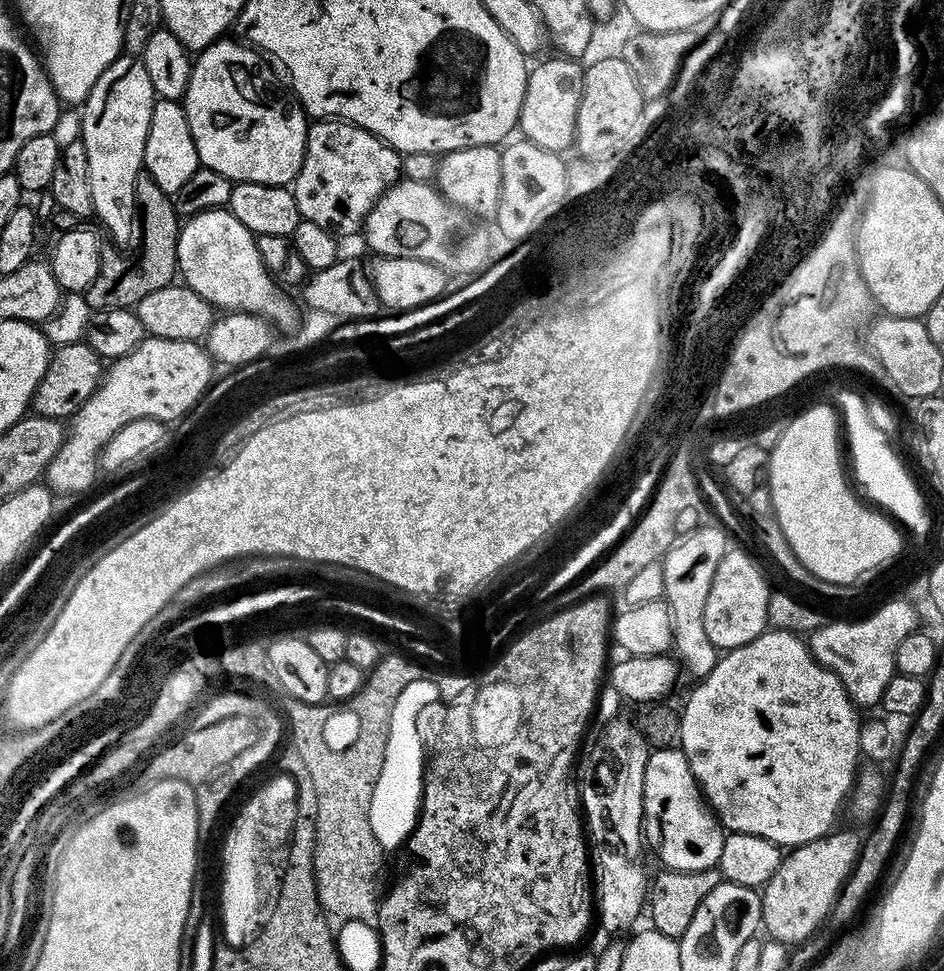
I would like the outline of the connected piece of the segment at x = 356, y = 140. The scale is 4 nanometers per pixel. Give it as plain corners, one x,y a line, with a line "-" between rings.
335,118
309,123
304,161
290,185
301,220
315,222
337,238
357,235
378,198
401,179
401,159
386,141
356,124

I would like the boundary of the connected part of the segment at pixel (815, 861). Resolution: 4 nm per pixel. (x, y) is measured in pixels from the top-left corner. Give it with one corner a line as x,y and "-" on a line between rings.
837,829
822,838
800,844
781,859
774,874
760,890
761,927
768,932
769,939
795,946
825,923
844,880
856,864
861,843
861,833

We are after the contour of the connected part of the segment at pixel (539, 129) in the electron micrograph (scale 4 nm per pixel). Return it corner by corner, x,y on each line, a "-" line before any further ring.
575,59
544,60
528,73
526,94
522,98
522,110
518,132
521,137
542,150
564,154
573,147
578,122
578,106
582,102
584,89
584,68

